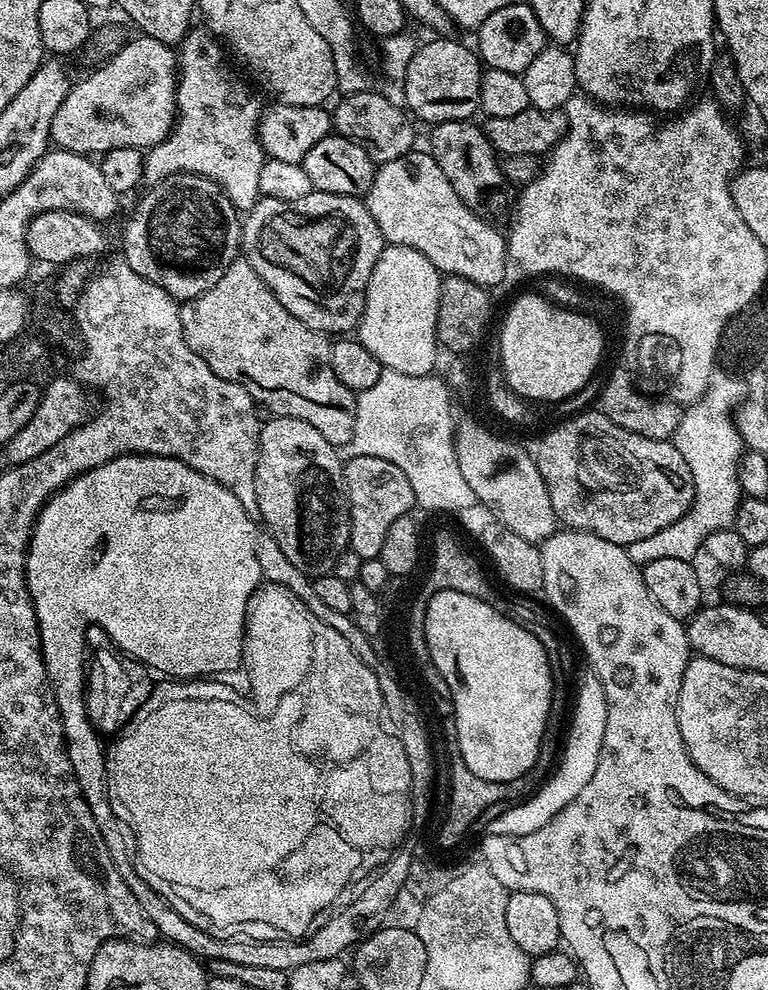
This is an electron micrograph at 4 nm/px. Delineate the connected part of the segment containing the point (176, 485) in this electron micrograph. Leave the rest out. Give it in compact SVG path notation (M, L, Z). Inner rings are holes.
M135 454L116 456L110 462L106 462L97 468L89 468L87 472L74 477L71 482L59 488L42 506L42 510L36 516L36 525L32 527L32 536L28 539L28 555L24 557L24 581L28 584L28 593L30 594L32 605L36 611L36 625L40 631L40 649L42 650L42 658L46 666L48 685L52 687L52 697L58 706L58 714L60 715L62 730L64 731L64 745L66 746L68 761L70 762L70 766L74 766L74 778L78 778L78 786L86 798L86 806L90 806L90 814L94 814L94 822L98 822L98 830L102 834L102 842L110 854L110 862L114 862L114 870L118 870L118 874L122 874L122 882L126 882L126 886L130 886L130 894L134 894L138 906L142 906L142 914L146 914L146 918L150 922L154 922L157 933L167 943L177 944L179 947L184 948L188 952L192 952L193 955L203 958L205 961L225 960L226 962L238 962L242 966L263 966L273 968L274 970L282 970L287 973L294 966L302 966L306 962L319 962L322 958L334 958L335 956L343 957L349 950L355 949L356 945L361 940L366 939L371 932L379 930L385 923L384 915L387 914L388 907L395 902L396 895L399 892L403 893L405 891L408 883L408 875L414 863L414 857L408 853L408 850L402 850L398 854L394 854L394 858L390 858L390 862L386 862L379 879L376 880L375 884L372 884L372 887L367 888L367 892L363 894L362 898L354 901L352 908L349 908L344 916L340 916L340 919L331 919L331 924L328 924L318 934L313 934L310 942L303 944L301 948L272 948L272 944L258 946L256 948L251 948L249 944L216 944L216 938L215 940L208 940L208 936L203 936L203 931L198 930L198 926L186 922L186 918L182 918L182 914L178 914L178 910L174 910L174 906L170 906L170 902L166 902L166 898L162 898L156 893L140 877L140 873L136 871L133 857L130 855L130 840L126 835L125 825L122 823L120 817L114 814L114 810L110 806L110 798L108 797L108 761L102 754L102 742L100 741L97 729L92 723L92 719L88 716L86 702L84 701L86 695L84 627L87 624L97 624L97 629L104 629L110 635L118 636L121 640L121 650L136 652L136 656L144 656L144 660L148 660L151 664L156 664L160 668L168 668L168 672L212 672L212 668L228 668L231 664L235 664L238 648L220 648L220 644L232 644L232 640L236 640L236 576L240 576L240 580L244 580L244 584L252 584L255 580L261 578L261 576L271 577L277 582L286 582L288 589L298 599L305 602L316 600L309 577L305 576L303 572L299 572L288 561L286 554L282 554L282 550L278 546L276 539L261 527L253 517L248 516L246 510L242 510L242 502L238 502L238 498L234 498L234 494L230 494L230 490L226 490L226 486L214 482L214 478L206 478L206 474L202 474L198 470L186 466L186 462L175 460L169 456L137 456Z

